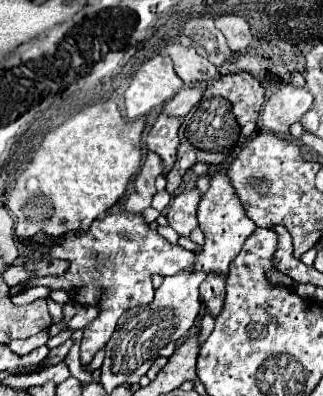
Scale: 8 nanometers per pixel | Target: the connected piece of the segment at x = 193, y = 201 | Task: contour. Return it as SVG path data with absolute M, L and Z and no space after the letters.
M197 187L185 189L179 195L175 195L165 209L165 215L169 219L169 225L179 235L189 235L197 227L197 205L199 205L201 193Z

